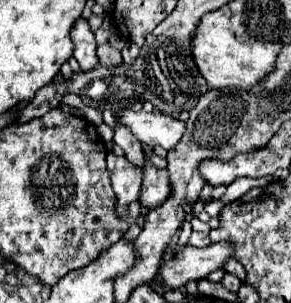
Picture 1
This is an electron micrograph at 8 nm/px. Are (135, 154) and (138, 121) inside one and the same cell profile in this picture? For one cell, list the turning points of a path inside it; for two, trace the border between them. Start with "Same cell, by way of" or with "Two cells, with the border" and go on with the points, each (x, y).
Two cells, with the border (118, 122), (120, 122), (122, 125), (127, 125), (127, 128), (130, 129), (130, 131), (137, 137), (137, 140), (139, 140), (139, 142), (142, 143)

